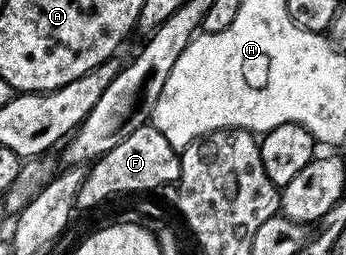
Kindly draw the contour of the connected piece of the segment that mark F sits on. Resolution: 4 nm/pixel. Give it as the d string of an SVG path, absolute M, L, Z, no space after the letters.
M147 124L136 128L136 132L128 136L128 140L120 140L116 148L94 159L86 171L84 184L80 184L77 209L90 210L113 194L130 194L133 190L154 190L157 186L168 185L169 182L170 185L177 183L181 163L179 151L172 144L168 144L168 140L164 140L164 136L154 125Z

